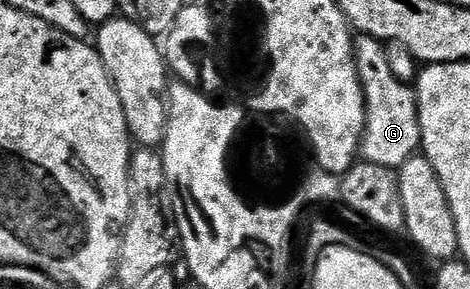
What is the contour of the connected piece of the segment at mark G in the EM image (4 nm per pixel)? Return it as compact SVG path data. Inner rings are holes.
M354 36L353 58L357 60L357 74L365 92L365 133L361 137L360 156L379 167L396 171L421 149L416 92L395 79L395 71L391 71L391 63L387 63L385 45L375 38Z

